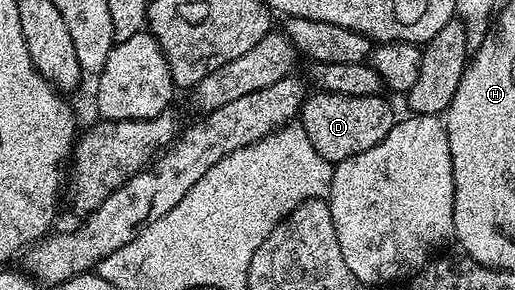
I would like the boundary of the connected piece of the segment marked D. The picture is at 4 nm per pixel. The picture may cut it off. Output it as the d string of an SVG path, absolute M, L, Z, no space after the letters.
M314 91L302 104L300 124L308 135L308 143L316 147L316 151L325 161L337 163L344 159L352 159L352 155L360 155L360 151L368 151L368 147L376 147L388 131L392 131L396 114L390 110L385 96L379 95L340 95L325 91Z

